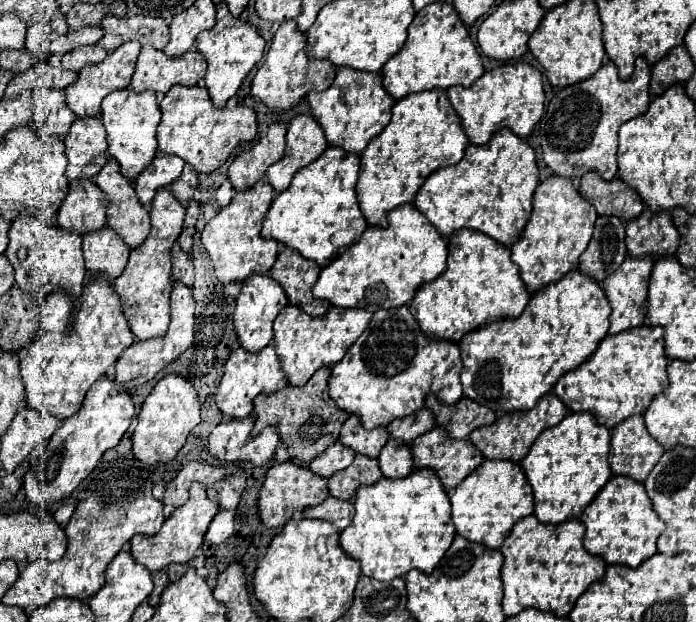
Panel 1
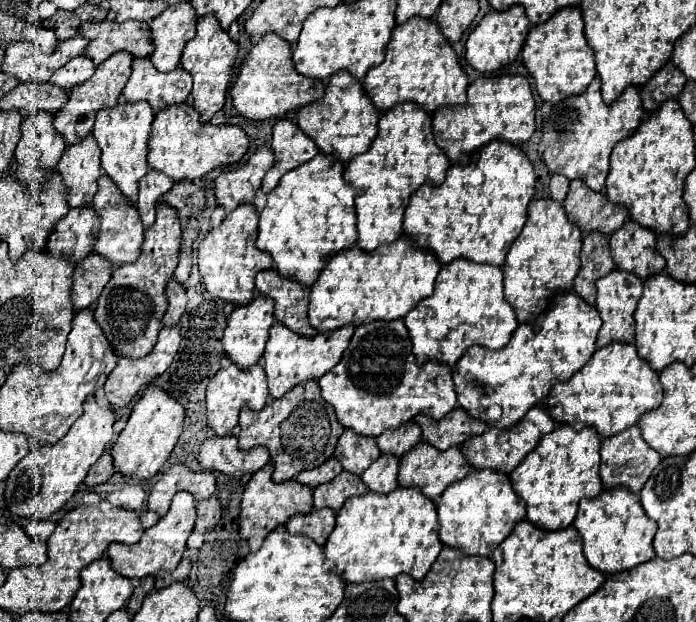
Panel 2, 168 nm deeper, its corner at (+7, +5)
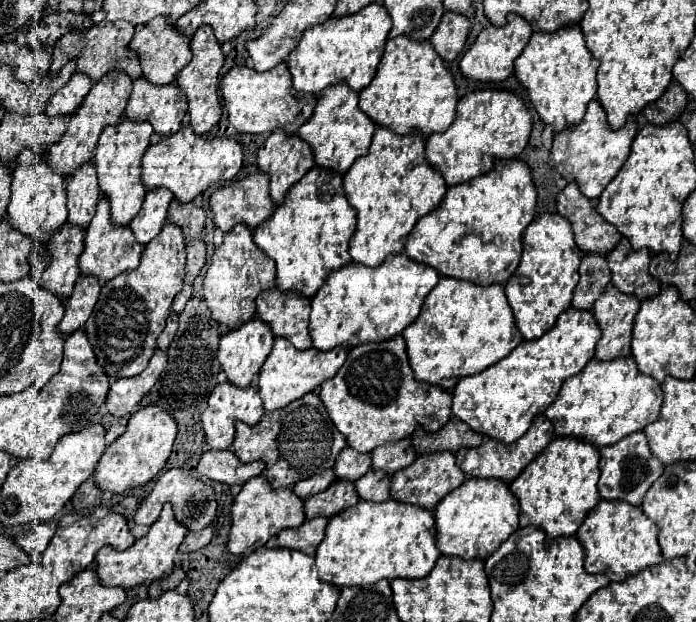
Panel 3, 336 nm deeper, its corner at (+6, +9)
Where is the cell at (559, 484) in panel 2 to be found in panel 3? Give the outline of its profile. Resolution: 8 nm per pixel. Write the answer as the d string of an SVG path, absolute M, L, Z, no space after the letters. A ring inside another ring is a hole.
M556 437L554 441L550 441L550 445L510 483L512 493L520 499L520 527L532 525L550 533L552 537L574 535L578 531L578 525L584 521L586 513L594 509L594 505L598 505L598 501L602 499L596 487L600 479L598 461L600 461L598 447L584 439L580 441L576 437Z

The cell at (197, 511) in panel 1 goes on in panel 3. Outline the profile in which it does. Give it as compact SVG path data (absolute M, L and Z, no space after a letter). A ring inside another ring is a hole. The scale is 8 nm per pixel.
M166 503L158 521L150 527L150 531L144 537L136 539L136 543L132 547L128 547L126 551L116 551L114 547L106 545L96 553L96 571L98 571L102 585L118 585L118 587L130 589L134 585L142 585L142 583L150 583L154 579L168 577L174 569L174 555L176 555L178 547L182 545L186 533L188 533L188 529L176 519L172 505Z

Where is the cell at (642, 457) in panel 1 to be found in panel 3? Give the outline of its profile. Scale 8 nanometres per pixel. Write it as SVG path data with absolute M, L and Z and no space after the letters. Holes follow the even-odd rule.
M642 431L638 433L630 433L624 439L620 439L614 445L602 447L600 449L600 481L598 481L598 489L602 499L622 499L630 505L640 505L642 497L646 495L646 491L650 489L650 485L658 479L658 475L662 473L664 465L662 461L654 459L650 449L648 449L648 441L646 435Z

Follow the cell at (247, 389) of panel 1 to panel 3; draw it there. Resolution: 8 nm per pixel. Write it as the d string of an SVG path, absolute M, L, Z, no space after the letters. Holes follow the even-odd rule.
M230 381L226 383L218 383L212 391L212 395L208 397L208 407L202 413L202 425L204 425L204 433L206 433L206 443L214 449L228 449L234 441L234 423L240 419L248 425L254 425L260 421L260 417L264 415L264 407L262 407L262 399L258 393L256 385L248 385L248 387L236 387Z

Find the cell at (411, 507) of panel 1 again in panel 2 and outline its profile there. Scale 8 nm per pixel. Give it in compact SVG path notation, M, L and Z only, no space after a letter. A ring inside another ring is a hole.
M397 487L393 493L379 495L379 493L367 493L361 497L351 497L339 511L335 529L329 535L325 543L325 557L331 565L331 569L341 575L347 583L363 583L363 581L379 581L379 579L395 579L399 573L413 575L417 581L421 581L427 571L431 569L433 561L437 559L439 551L443 549L439 537L437 537L437 509L433 501L429 501L421 489L405 489Z

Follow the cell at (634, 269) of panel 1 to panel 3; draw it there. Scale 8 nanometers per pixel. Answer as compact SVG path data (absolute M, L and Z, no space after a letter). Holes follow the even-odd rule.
M612 283L602 291L592 309L602 329L602 339L596 345L596 359L608 361L616 357L628 357L632 353L630 341L638 309L638 297L622 293Z

